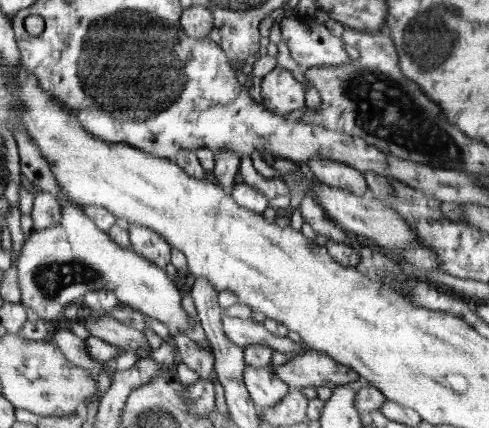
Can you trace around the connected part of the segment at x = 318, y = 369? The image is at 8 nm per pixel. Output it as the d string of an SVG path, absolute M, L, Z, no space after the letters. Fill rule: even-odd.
M310 349L300 357L291 358L282 365L273 366L276 373L290 390L305 386L334 387L358 381L359 374L350 367L337 363L326 353Z

